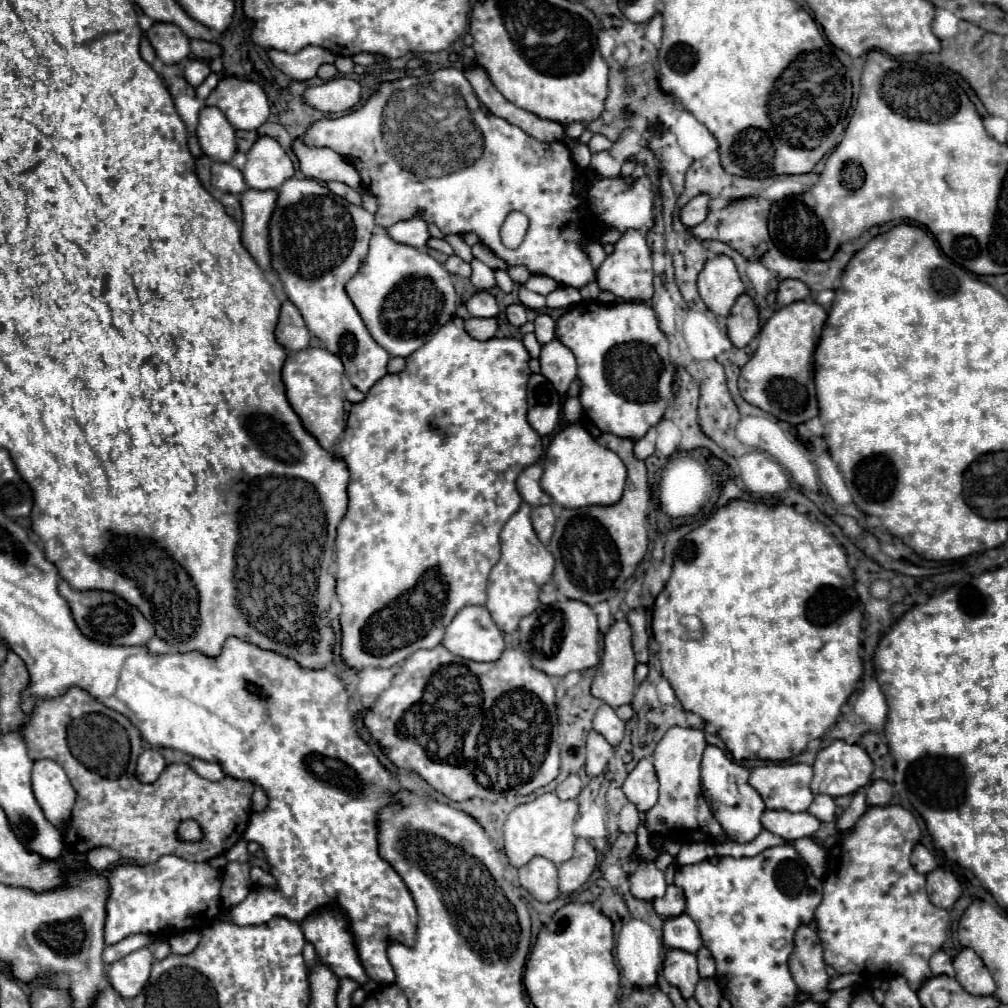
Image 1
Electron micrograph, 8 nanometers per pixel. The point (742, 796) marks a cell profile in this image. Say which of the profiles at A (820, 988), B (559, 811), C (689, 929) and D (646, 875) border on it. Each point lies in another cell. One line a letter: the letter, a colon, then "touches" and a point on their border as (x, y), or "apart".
A: apart
B: apart
C: apart
D: apart

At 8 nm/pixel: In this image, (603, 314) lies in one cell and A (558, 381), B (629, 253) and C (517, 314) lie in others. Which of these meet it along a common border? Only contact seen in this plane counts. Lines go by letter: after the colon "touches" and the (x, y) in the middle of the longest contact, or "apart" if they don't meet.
A: touches (572, 351)
B: touches (633, 300)
C: apart

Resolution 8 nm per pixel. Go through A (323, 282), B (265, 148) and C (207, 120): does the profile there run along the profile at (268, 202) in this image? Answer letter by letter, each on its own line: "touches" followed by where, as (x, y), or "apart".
A: touches (268, 234)
B: touches (262, 189)
C: apart

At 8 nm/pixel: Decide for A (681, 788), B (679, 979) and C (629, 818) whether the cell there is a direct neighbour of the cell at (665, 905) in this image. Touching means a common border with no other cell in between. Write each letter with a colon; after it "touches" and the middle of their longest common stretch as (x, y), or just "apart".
A: apart
B: apart
C: apart

